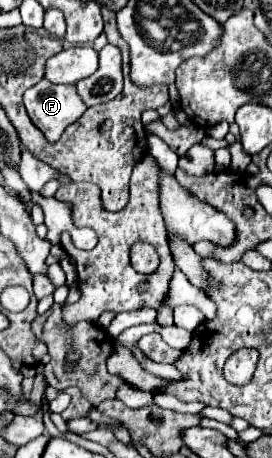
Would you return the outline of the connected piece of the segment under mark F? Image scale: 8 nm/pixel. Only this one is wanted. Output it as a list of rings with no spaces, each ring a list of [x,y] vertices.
[[[46,78],[24,92],[24,106],[48,142],[56,142],[64,128],[76,122],[86,110],[74,86],[52,84]]]

